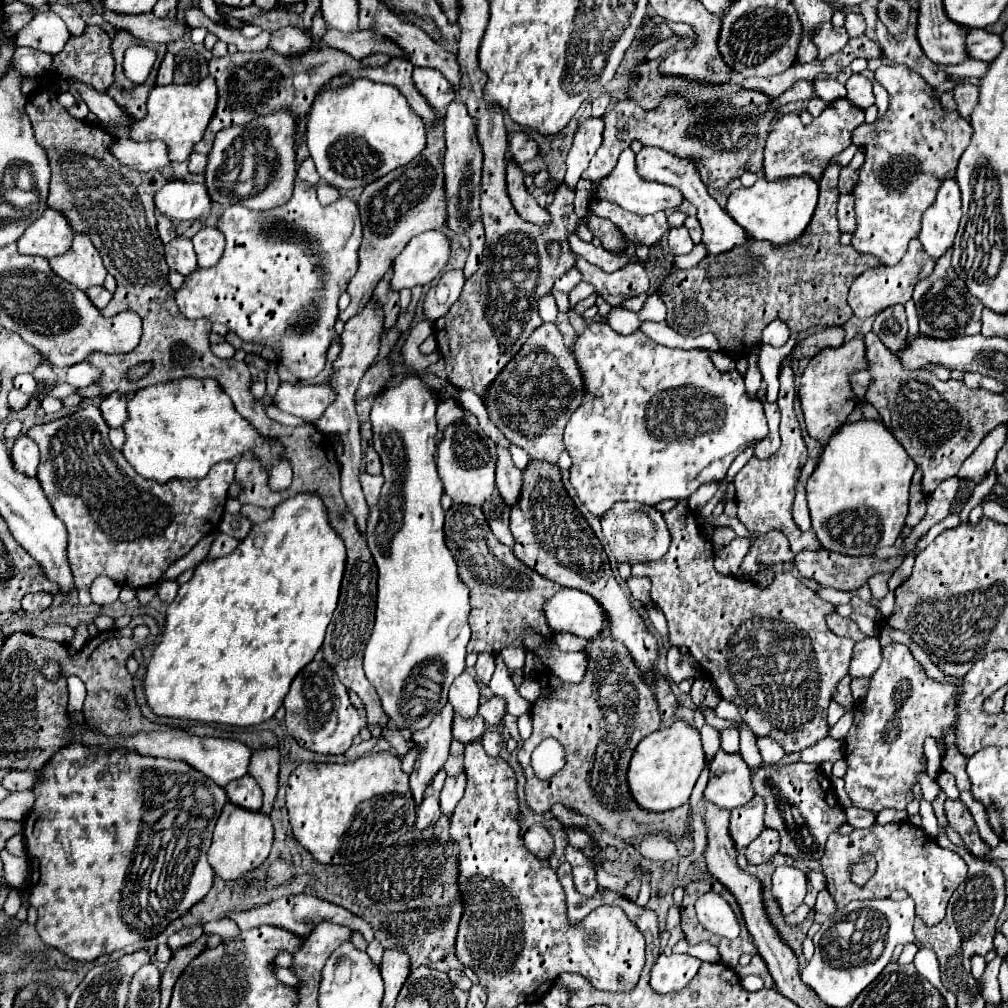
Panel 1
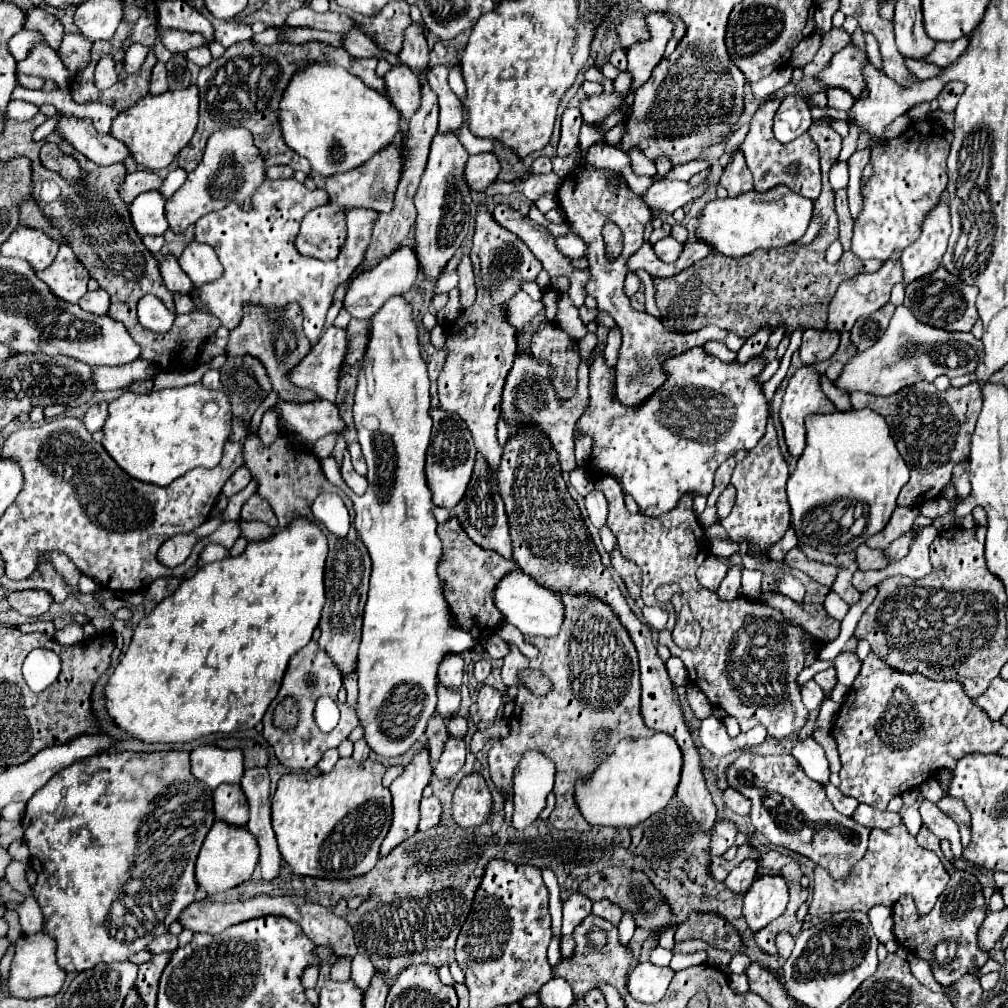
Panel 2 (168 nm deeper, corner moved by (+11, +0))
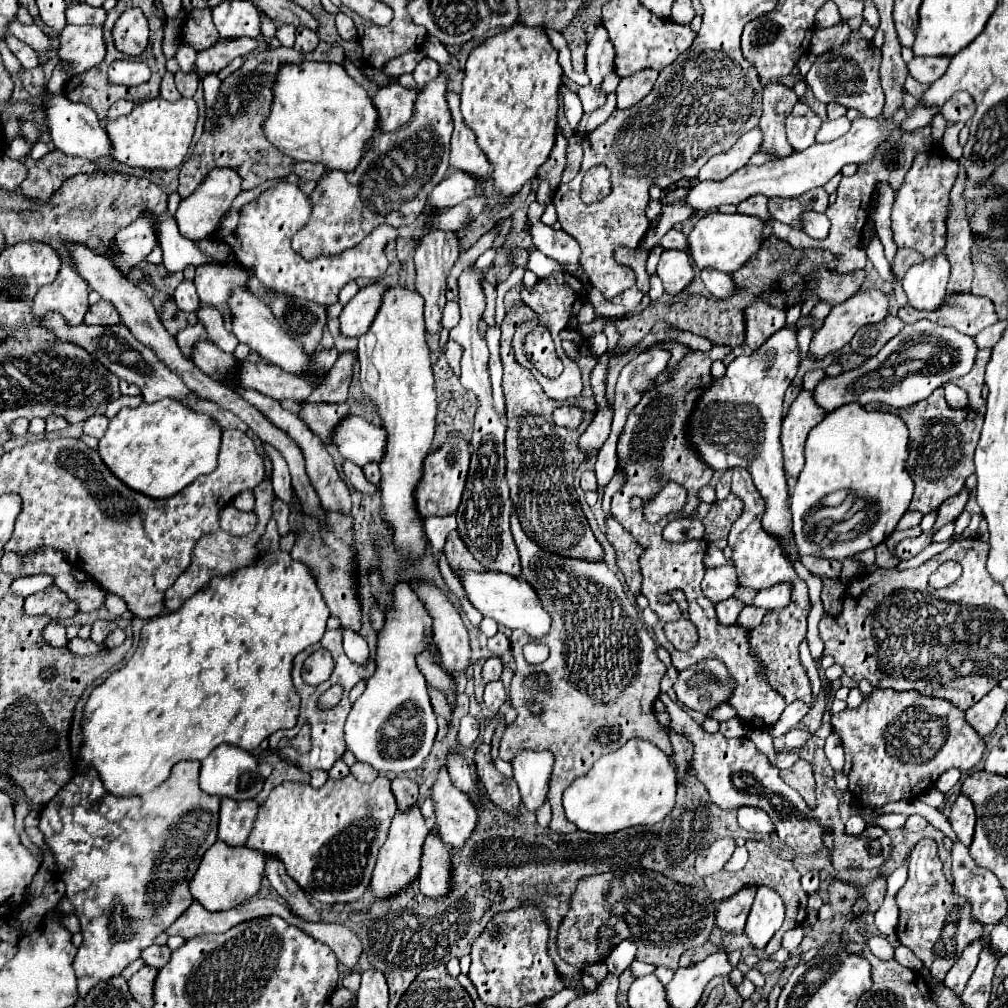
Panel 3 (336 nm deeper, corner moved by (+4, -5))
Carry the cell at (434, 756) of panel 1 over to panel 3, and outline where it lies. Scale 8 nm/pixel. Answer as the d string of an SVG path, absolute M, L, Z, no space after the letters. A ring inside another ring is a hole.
M419 803L411 805L407 811L397 809L397 815L391 823L389 837L387 837L383 849L379 851L379 859L377 859L377 865L373 871L373 879L371 879L371 889L377 897L389 897L417 877L419 857L423 853L421 849L423 849L423 841L427 839L427 833L429 833L429 827L425 823Z

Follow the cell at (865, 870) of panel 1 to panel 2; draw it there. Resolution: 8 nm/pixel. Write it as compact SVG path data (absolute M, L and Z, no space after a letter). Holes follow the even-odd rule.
M742 752L726 770L728 786L752 802L752 824L770 844L798 852L826 868L832 876L846 876L868 848L868 826L834 810L822 784L810 780L790 754L760 756Z

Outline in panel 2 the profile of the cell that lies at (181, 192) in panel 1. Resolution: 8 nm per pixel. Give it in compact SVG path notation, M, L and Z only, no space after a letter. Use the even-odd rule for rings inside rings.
M144 192L130 204L130 218L138 236L162 236L168 230L164 202L160 192Z

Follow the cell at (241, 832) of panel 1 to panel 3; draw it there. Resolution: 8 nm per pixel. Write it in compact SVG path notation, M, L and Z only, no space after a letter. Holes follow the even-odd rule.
M217 839L207 849L207 853L205 853L197 873L195 873L195 877L191 879L191 885L189 885L191 887L191 895L205 909L211 909L211 911L223 911L223 909L237 907L243 901L251 899L259 891L263 869L265 869L265 857L257 849L251 849L247 845L229 847L225 841Z

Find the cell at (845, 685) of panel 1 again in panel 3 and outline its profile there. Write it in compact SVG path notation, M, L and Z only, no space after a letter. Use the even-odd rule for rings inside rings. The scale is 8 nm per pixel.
M745 605L739 619L737 619L737 623L747 627L747 629L753 629L755 625L759 625L763 621L765 615L767 615L767 609L755 609L753 605Z

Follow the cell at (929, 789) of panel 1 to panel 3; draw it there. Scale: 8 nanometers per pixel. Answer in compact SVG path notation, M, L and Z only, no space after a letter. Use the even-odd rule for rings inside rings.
M959 839L953 843L951 857L953 889L957 895L971 901L973 917L983 925L1001 921L1007 911L1007 895L1003 893L999 879L989 869L981 869Z

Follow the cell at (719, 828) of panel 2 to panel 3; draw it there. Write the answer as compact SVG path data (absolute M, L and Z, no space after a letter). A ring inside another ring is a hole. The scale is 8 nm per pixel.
M731 837L717 839L713 845L709 845L695 861L695 871L701 877L707 877L711 873L717 873L723 869L723 865L731 859L735 851L735 841Z

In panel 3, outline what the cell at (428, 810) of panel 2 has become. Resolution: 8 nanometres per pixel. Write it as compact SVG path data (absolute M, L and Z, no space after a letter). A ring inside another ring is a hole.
M443 769L433 789L433 801L435 801L435 831L439 833L439 837L443 837L443 843L461 847L475 829L477 815L467 795L455 789L447 771Z

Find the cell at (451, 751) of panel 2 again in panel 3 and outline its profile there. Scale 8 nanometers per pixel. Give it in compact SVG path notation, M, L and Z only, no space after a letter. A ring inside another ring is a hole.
M465 715L461 719L461 725L459 725L457 745L463 747L463 749L467 749L467 747L471 747L475 743L477 735L479 735L479 721L475 717L471 717L471 715Z

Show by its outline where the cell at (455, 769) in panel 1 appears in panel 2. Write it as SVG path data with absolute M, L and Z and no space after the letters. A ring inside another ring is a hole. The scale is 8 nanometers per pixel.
M438 712L432 716L432 720L428 722L426 728L426 740L428 740L428 752L430 752L430 764L436 766L440 754L442 754L442 746L448 738L448 730L446 730L446 722L438 716Z

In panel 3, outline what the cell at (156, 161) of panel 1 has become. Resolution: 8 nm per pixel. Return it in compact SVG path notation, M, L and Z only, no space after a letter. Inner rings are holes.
M57 93L47 107L47 127L49 137L53 145L63 151L69 157L81 157L87 161L99 161L99 159L111 159L111 141L107 137L107 131L103 123L99 121L97 113L89 109L87 105L73 103L65 95Z

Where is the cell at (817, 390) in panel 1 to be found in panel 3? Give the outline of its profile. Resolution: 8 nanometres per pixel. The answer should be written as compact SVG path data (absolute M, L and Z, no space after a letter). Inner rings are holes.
M801 389L797 399L791 403L781 431L781 445L783 445L783 459L785 459L785 473L789 477L797 477L805 463L805 439L807 433L827 415L815 399L813 391Z

